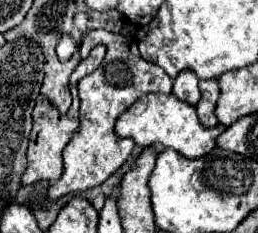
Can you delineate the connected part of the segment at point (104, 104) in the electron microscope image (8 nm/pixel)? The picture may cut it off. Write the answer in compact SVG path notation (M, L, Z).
M104 29L88 31L78 47L78 53L82 59L88 57L90 49L94 45L106 45L106 57L102 65L88 77L84 77L78 83L78 93L80 93L80 127L72 135L70 143L66 145L62 153L62 163L64 171L58 181L54 181L46 197L48 201L58 201L66 193L76 193L76 191L86 191L96 185L102 185L114 171L122 167L122 163L130 157L134 141L130 139L120 139L114 135L114 123L118 115L122 115L130 105L134 105L140 97L148 93L170 93L172 91L172 79L164 73L162 67L142 61L138 53L138 45L132 37L124 37L118 33L110 33Z

